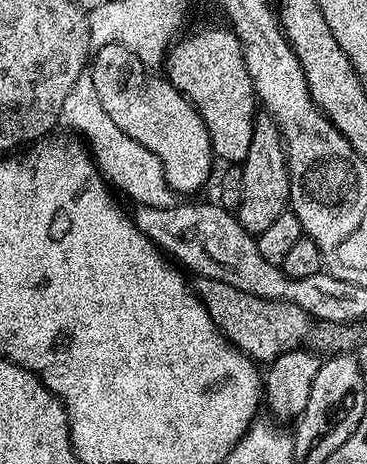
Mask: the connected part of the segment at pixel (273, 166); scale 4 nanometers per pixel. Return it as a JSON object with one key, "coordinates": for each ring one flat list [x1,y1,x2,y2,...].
{"coordinates":[[261,115,254,120,251,148,240,167,243,171,243,199,235,210,235,216,246,231,256,235,267,231,267,227,271,227,271,223,289,209,289,165,285,162,281,133,272,117]]}

